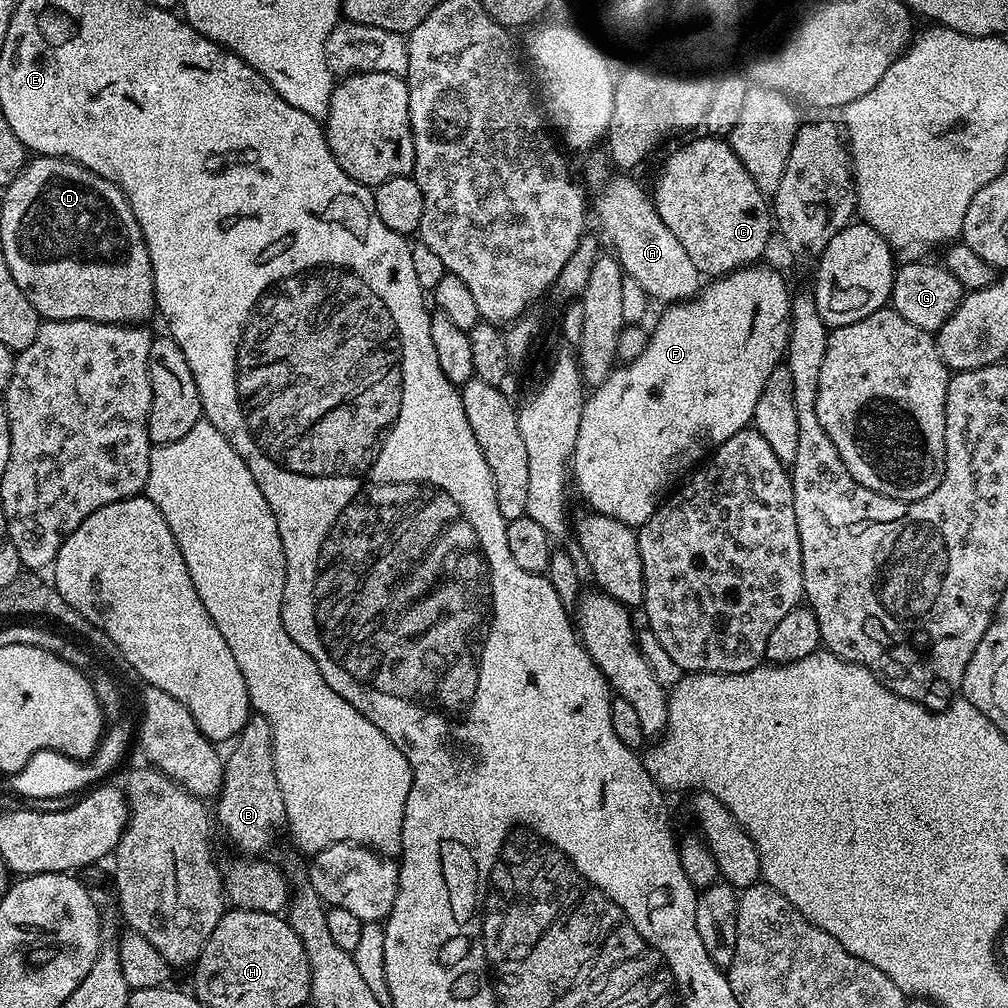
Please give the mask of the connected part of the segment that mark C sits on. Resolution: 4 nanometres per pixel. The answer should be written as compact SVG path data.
M724 138L703 139L690 141L665 162L656 180L654 203L656 213L662 222L666 222L670 234L682 242L690 262L698 266L701 277L719 278L765 259L764 251L772 240L772 232L774 236L774 212L769 197L760 192L729 141Z

